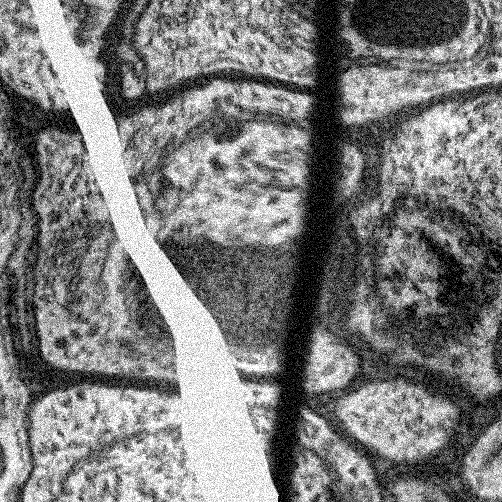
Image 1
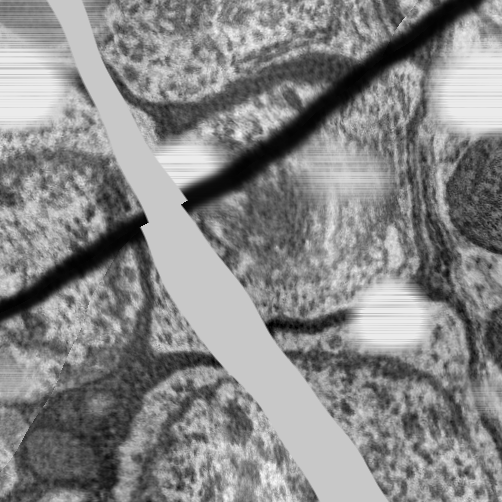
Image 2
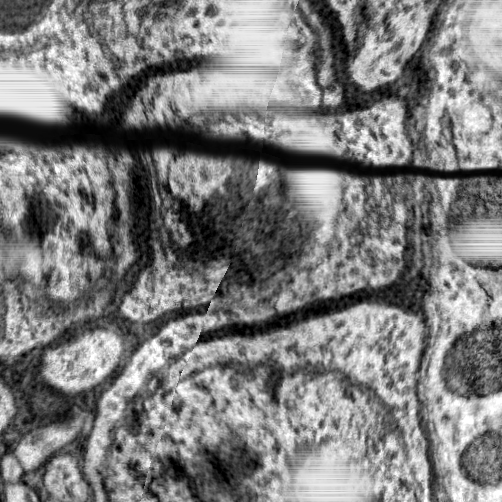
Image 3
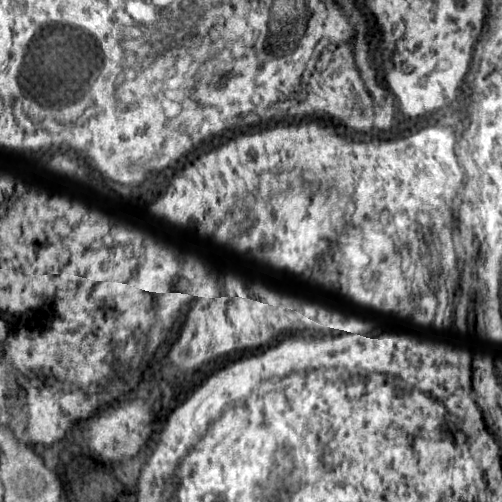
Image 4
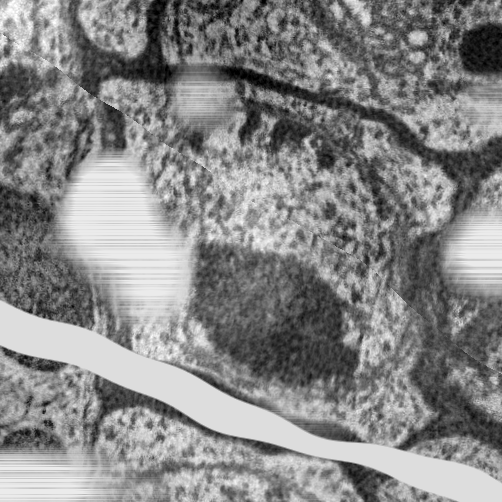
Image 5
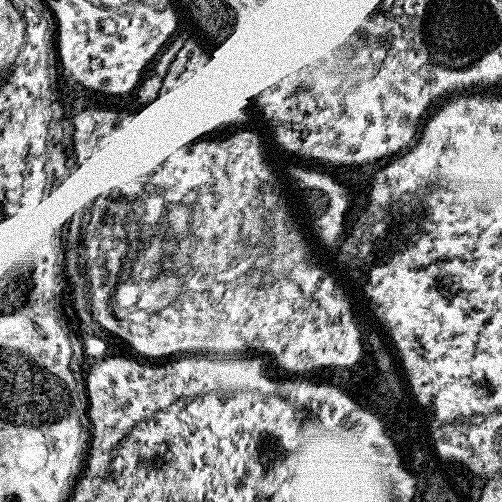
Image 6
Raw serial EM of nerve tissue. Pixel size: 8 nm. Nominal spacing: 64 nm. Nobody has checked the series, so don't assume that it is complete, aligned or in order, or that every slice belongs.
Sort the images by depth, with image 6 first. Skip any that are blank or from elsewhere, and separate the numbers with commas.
6, 2, 4, 3, 1, 5

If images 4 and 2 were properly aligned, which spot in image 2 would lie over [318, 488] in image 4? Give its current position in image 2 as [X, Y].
[275, 484]

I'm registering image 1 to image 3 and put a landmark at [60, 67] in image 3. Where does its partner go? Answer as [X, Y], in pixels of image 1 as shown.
[354, 87]

